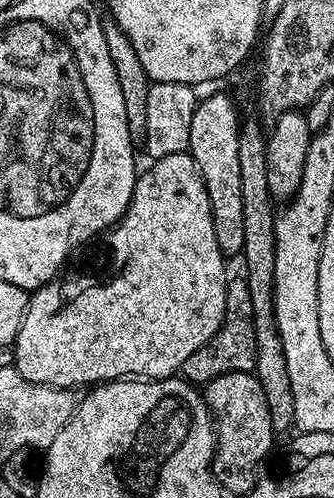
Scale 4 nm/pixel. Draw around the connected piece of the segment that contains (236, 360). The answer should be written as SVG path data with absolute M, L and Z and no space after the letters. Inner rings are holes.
M244 278L229 279L226 290L226 310L222 318L222 326L190 358L186 358L182 369L183 379L193 386L206 386L214 378L231 372L256 371L256 343L254 342L254 306L250 306L250 290L248 281Z

